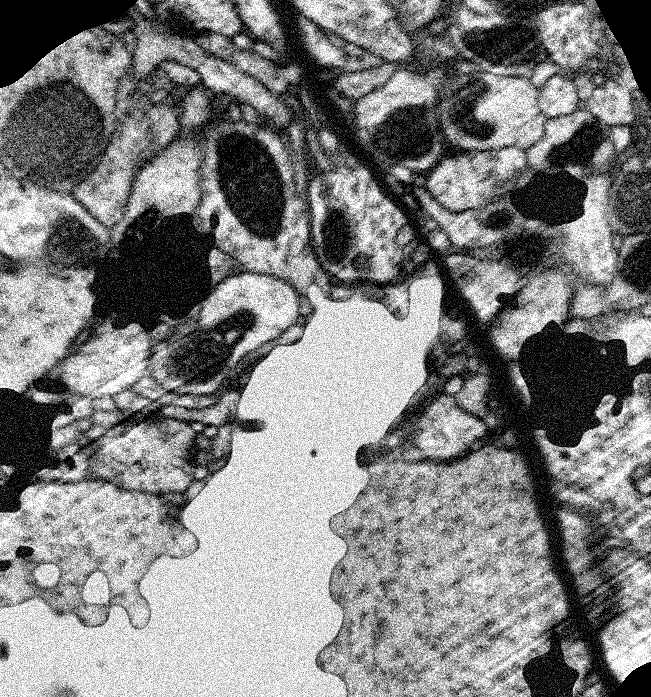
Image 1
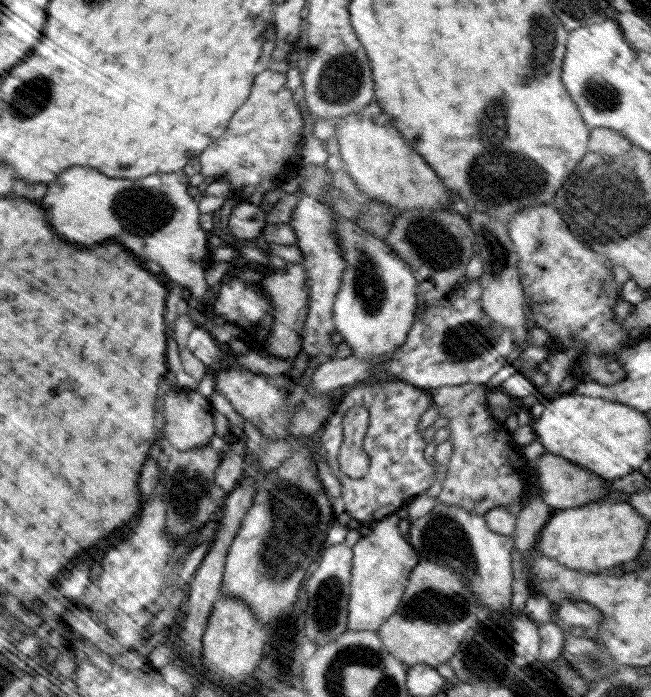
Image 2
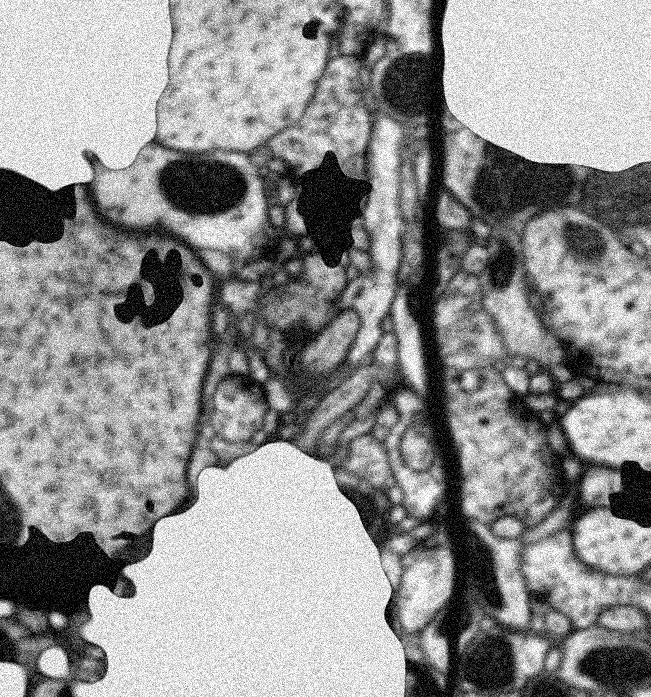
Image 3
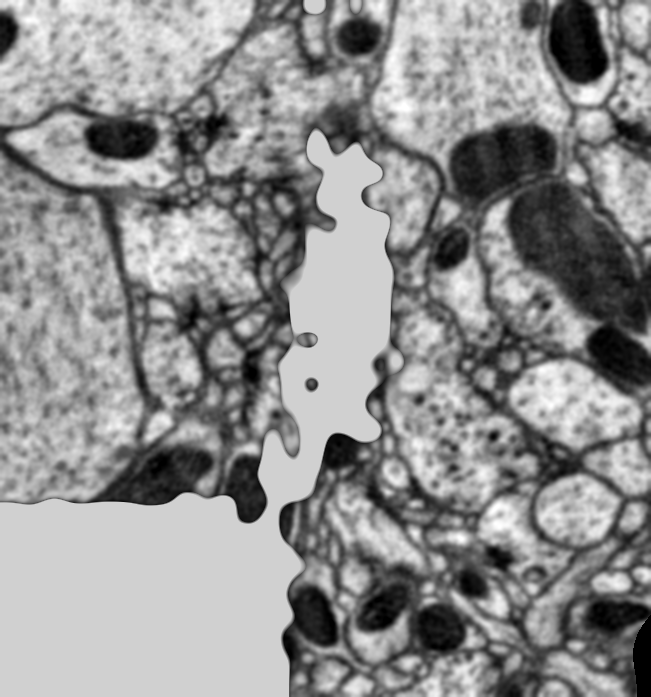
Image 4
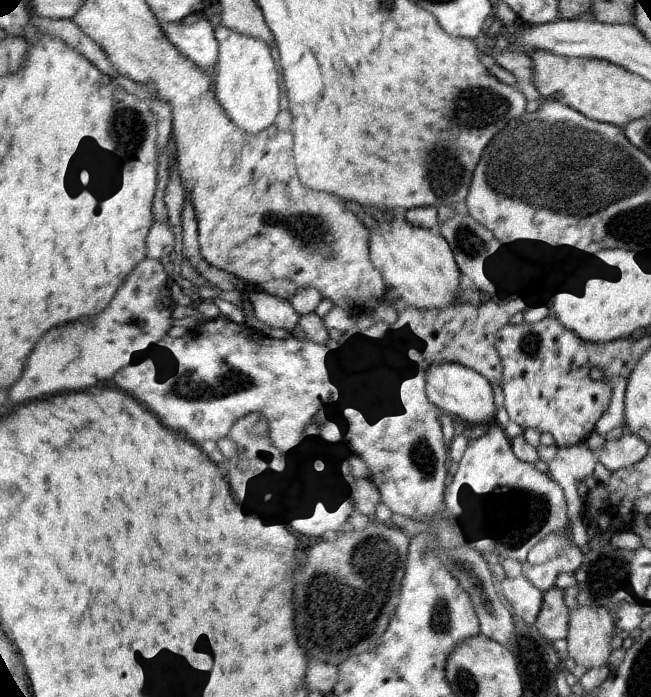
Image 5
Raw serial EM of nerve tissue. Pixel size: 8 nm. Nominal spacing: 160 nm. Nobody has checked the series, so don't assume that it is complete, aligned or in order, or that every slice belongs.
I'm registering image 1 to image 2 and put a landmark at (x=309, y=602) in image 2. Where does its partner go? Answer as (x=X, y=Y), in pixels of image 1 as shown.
(x=514, y=231)

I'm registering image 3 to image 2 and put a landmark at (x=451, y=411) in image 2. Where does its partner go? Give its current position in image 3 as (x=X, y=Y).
(x=461, y=406)

